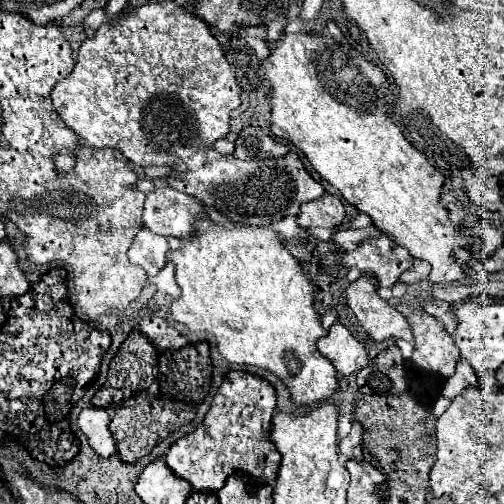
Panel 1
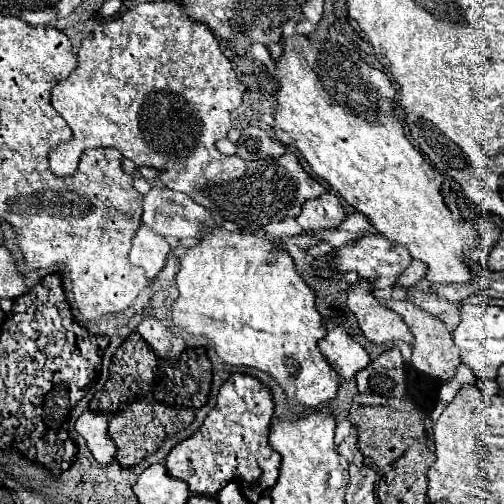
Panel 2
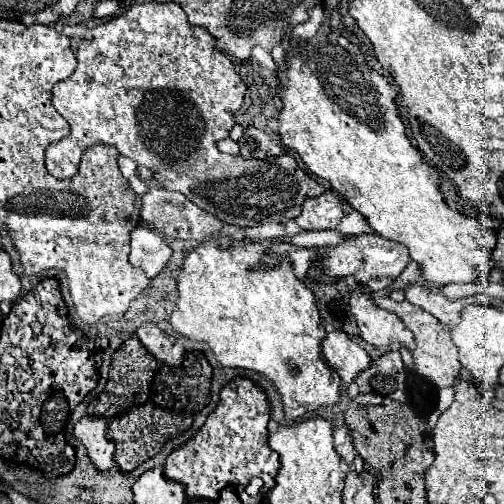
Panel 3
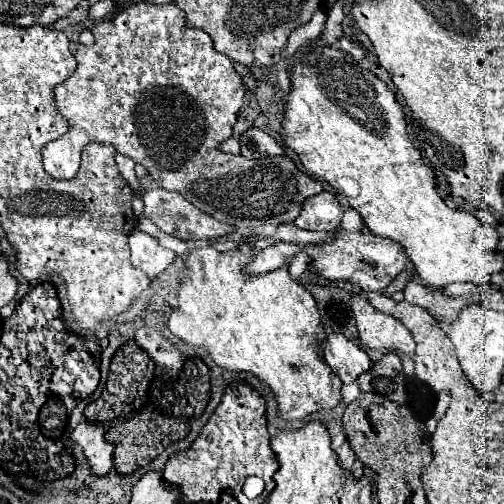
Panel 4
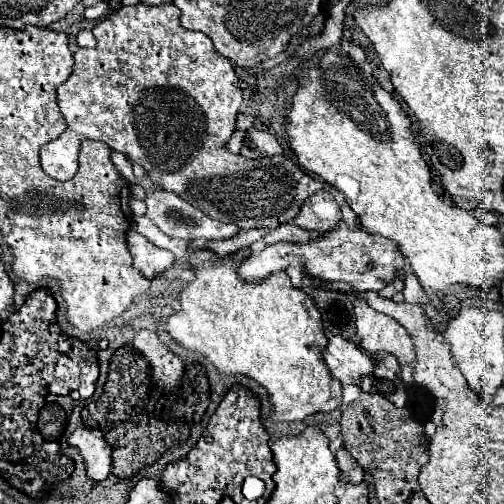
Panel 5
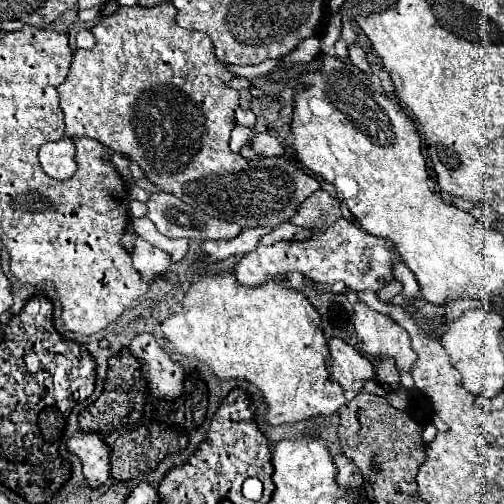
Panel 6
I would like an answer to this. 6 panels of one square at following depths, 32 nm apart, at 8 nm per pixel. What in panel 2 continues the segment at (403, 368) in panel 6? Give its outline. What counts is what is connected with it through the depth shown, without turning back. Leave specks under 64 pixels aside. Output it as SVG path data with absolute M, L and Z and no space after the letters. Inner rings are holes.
M356 282L356 286L348 290L348 308L354 312L358 326L368 342L414 342L414 336L404 320L396 312L384 308L376 296L372 296L372 286L368 282Z

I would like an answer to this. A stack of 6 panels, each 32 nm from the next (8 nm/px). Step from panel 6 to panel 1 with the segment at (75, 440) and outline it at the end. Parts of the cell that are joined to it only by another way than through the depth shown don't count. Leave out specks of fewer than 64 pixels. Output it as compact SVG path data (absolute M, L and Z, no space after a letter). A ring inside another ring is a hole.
M94 406L84 408L76 422L76 426L86 434L88 444L92 446L96 456L104 460L116 454L116 442L108 430L108 424L110 424L110 414L104 408L94 408Z

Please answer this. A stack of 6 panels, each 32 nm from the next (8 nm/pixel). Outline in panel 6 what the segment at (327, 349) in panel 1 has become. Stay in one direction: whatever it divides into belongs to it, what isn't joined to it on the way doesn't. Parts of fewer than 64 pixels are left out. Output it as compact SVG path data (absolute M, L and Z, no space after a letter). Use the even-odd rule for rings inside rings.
M332 338L328 346L330 346L332 380L336 380L344 390L360 392L364 382L376 376L372 362L366 360L360 352L356 352L340 338Z

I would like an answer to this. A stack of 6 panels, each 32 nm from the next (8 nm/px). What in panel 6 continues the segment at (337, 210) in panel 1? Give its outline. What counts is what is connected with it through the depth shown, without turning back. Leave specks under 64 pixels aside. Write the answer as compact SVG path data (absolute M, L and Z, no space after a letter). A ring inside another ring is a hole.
M316 190L300 204L300 210L296 212L296 216L292 216L292 224L302 228L322 228L326 224L332 224L340 216L342 212L338 208L338 200L324 190Z

